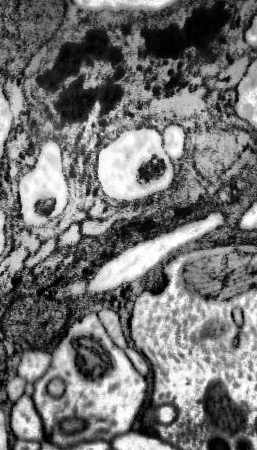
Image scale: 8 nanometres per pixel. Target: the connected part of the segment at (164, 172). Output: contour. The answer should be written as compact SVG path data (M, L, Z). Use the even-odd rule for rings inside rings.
M137 127L125 129L119 133L117 139L109 141L97 153L95 173L101 191L119 203L135 203L135 201L149 201L155 193L163 193L175 183L175 169L171 159L165 155L161 145L161 133L155 127ZM157 161L153 171L147 167Z

